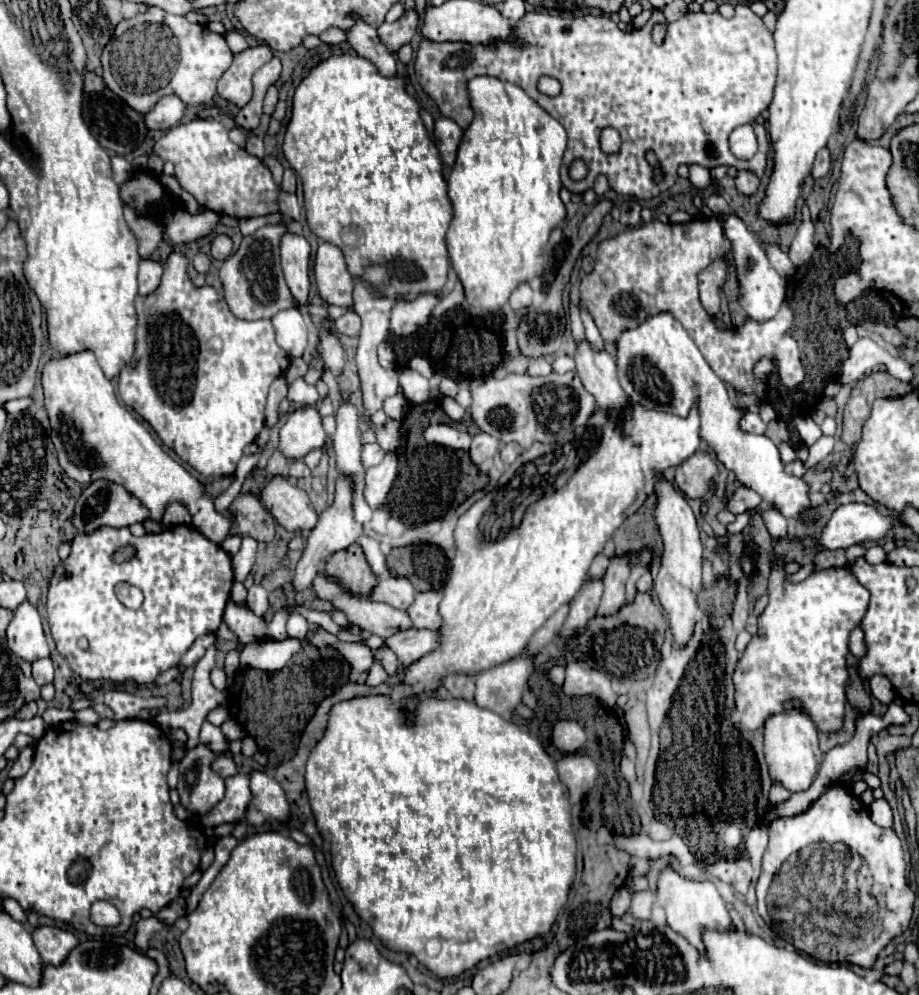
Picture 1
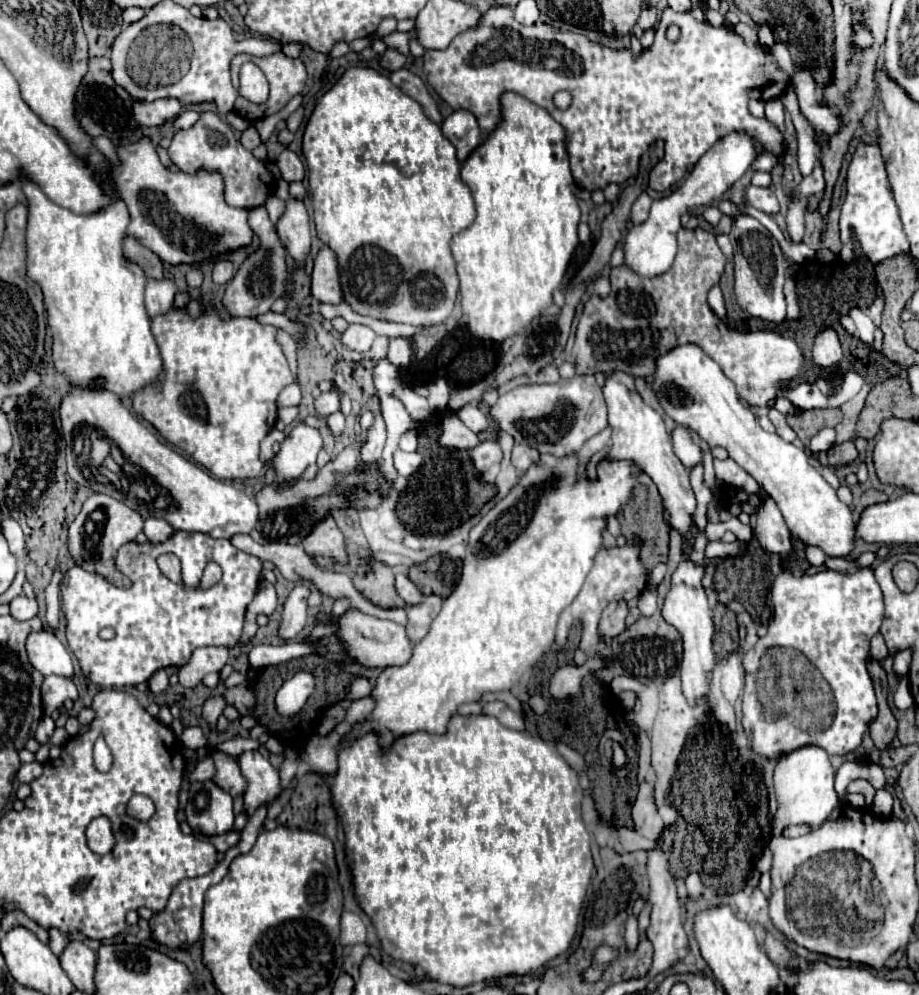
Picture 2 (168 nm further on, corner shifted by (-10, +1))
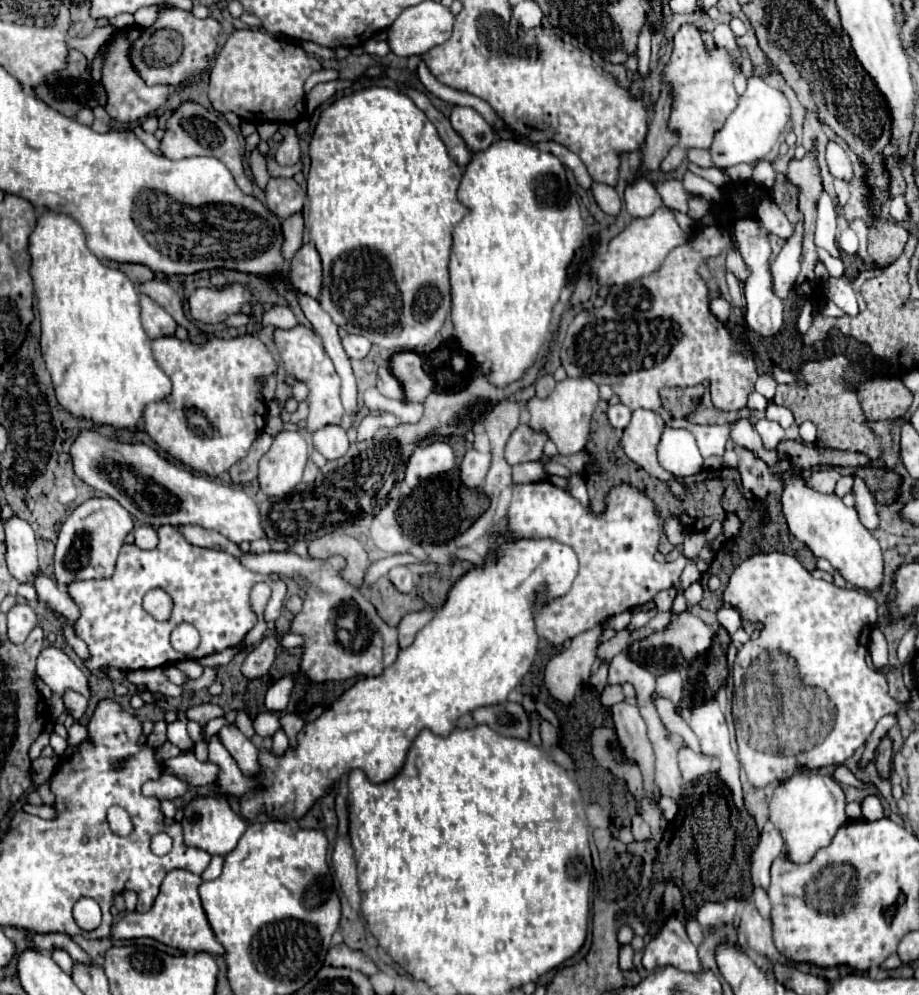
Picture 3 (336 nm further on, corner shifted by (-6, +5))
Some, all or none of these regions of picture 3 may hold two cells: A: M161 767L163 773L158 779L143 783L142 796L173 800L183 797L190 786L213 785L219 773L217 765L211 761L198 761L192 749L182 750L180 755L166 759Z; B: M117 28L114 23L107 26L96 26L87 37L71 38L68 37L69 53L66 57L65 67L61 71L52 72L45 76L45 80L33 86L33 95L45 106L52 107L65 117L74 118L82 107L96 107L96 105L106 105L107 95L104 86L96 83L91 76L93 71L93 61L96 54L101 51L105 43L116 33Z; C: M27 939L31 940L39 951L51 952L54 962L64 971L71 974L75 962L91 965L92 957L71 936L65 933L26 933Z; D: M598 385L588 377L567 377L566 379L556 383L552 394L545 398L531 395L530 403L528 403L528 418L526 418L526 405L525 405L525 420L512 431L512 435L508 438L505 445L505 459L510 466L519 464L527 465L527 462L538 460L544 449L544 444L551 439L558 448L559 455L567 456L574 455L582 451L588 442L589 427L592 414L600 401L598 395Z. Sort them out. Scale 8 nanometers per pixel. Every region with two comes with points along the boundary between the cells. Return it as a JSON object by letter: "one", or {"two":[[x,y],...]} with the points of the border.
{"A":{"two":[[163,772],[173,774],[190,785]]},"B":{"two":[[70,47],[78,49],[85,57],[85,70],[90,74]]},"C":{"two":[[50,951],[62,949],[74,962]]},"D":{"two":[[525,420],[536,430],[543,430],[548,438]]}}

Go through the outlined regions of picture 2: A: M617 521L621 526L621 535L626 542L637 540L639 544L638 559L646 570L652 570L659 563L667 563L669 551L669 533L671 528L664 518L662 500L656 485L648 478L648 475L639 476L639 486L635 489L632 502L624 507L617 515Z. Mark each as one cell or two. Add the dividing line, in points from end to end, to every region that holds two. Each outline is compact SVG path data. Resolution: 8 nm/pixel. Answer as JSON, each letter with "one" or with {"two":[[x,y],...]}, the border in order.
{"A":"one"}

